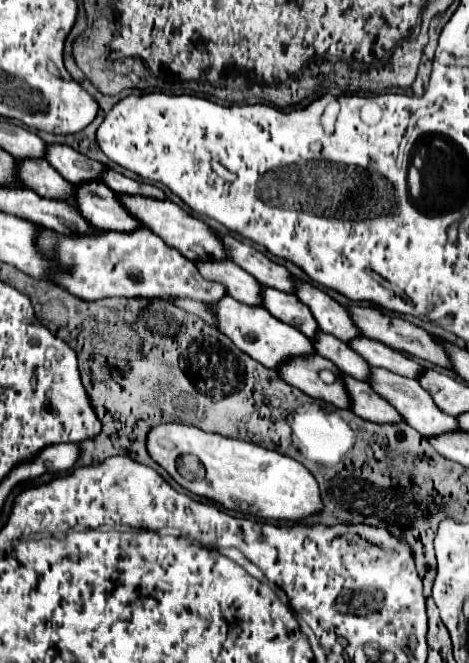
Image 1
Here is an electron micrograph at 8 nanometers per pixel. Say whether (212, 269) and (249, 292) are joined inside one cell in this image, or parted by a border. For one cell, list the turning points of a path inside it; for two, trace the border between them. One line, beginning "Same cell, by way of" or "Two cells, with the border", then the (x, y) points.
Same cell, by way of (232, 279)

